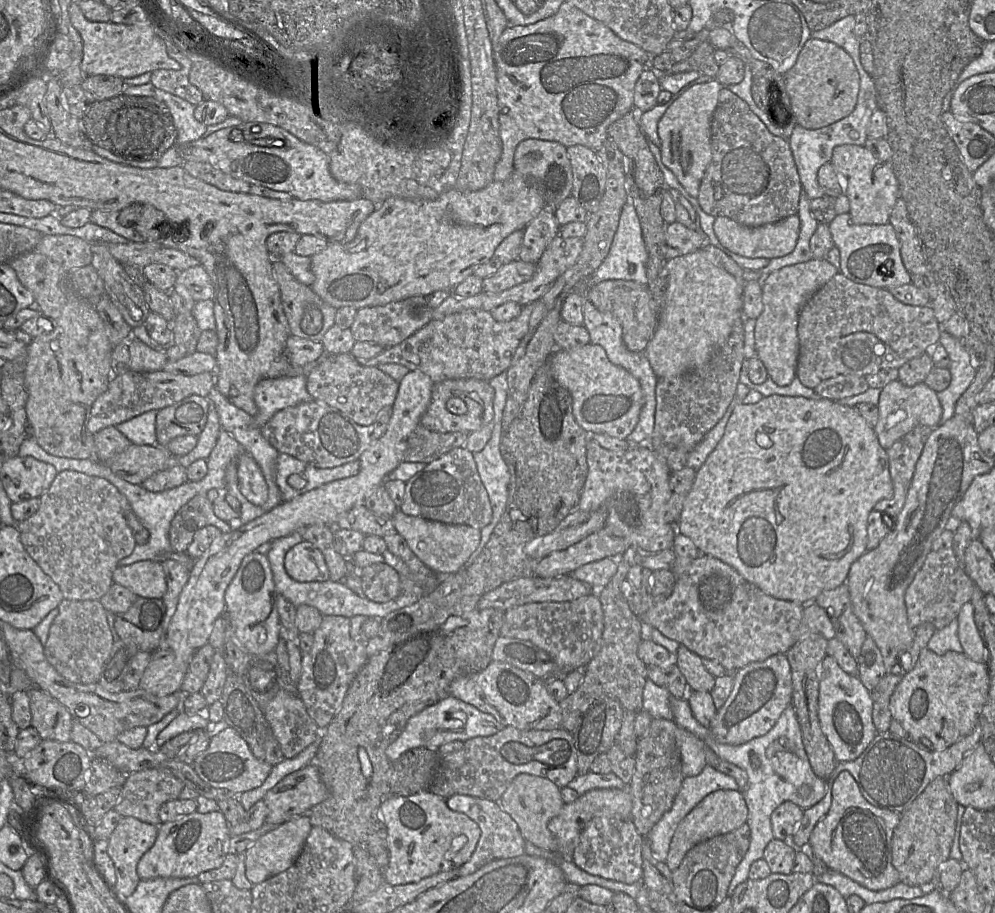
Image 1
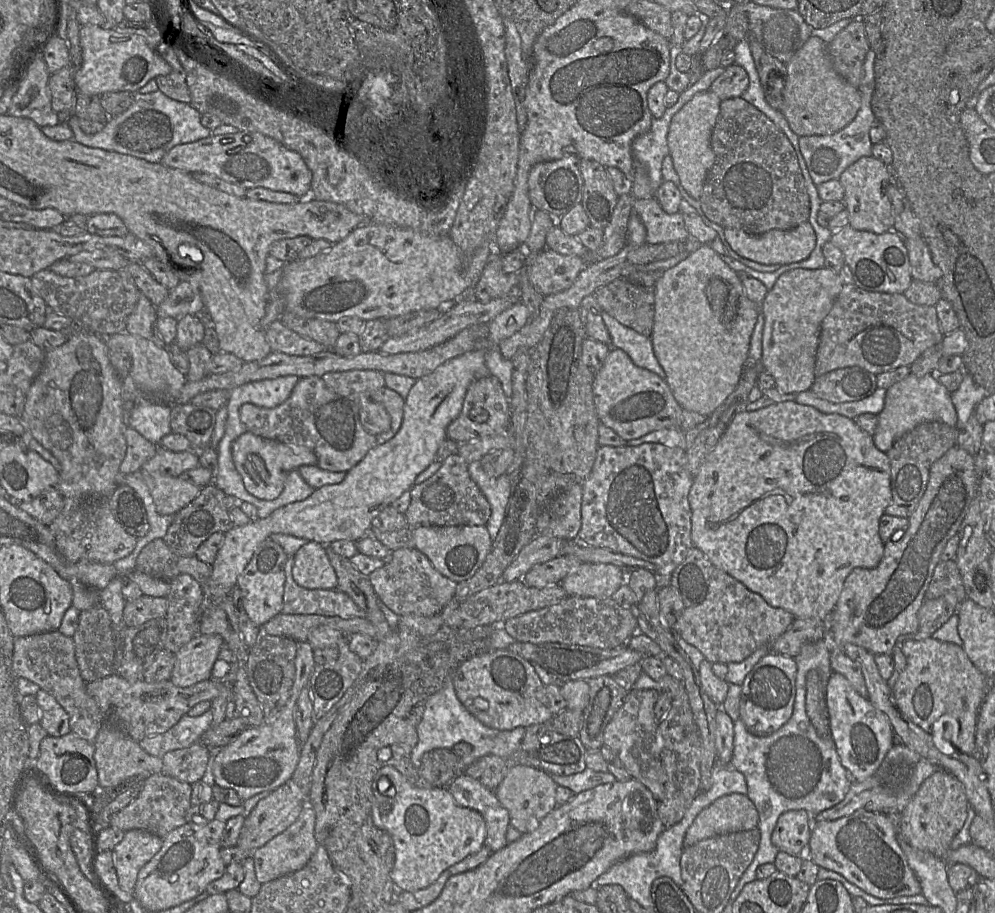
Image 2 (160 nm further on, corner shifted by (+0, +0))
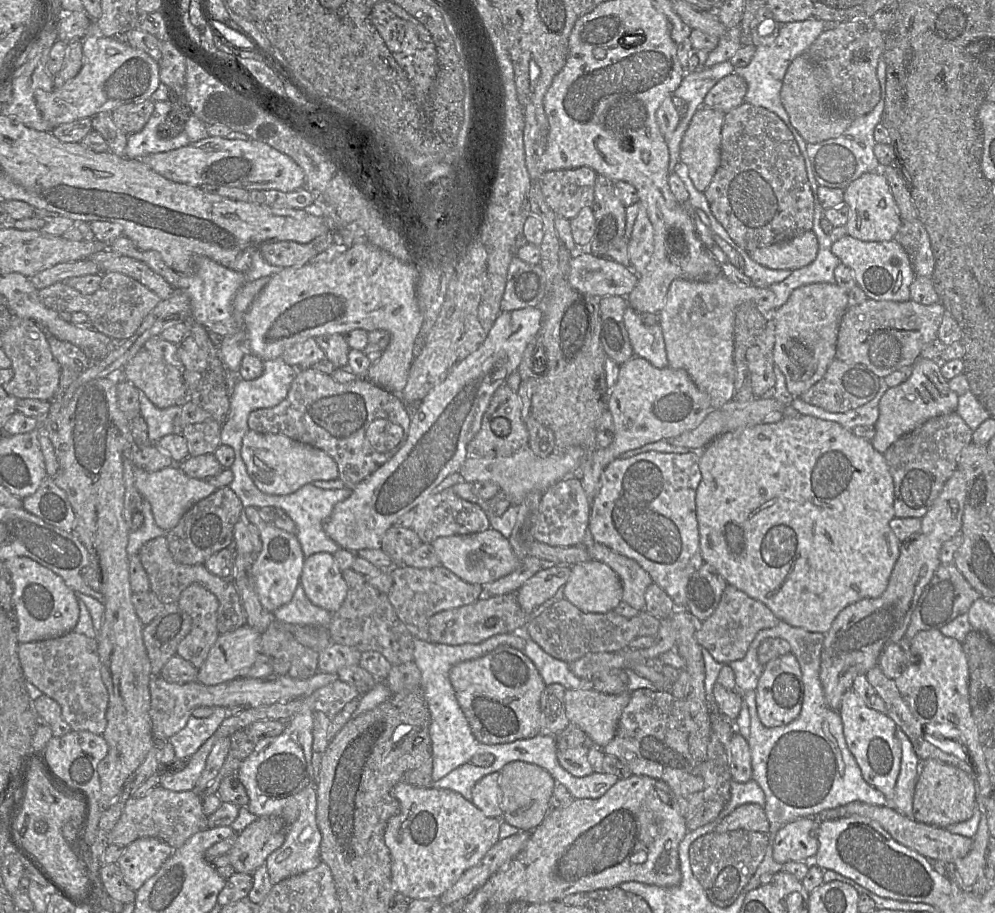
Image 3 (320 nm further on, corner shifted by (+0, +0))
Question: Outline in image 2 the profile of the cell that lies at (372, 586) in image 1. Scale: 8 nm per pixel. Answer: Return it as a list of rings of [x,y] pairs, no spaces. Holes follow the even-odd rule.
[[[401,548],[390,554],[392,561],[368,576],[383,604],[398,616],[430,617],[439,614],[452,600],[458,583],[439,573],[430,560],[415,548]]]

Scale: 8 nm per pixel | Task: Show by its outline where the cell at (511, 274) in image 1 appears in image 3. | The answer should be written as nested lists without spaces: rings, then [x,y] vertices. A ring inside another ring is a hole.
[[[586,249],[573,253],[569,284],[581,293],[596,297],[627,297],[638,282],[638,274],[613,259],[595,256]]]

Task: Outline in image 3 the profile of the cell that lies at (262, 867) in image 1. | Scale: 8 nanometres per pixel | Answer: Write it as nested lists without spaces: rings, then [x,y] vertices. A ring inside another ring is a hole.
[[[309,785],[296,797],[296,800],[299,805],[298,819],[288,828],[282,846],[272,852],[265,861],[273,884],[314,869],[322,862],[320,857],[322,835],[316,820],[317,793],[315,785]]]

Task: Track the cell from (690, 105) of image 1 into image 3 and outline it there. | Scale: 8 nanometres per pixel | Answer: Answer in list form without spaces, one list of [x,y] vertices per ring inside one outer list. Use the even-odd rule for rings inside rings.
[[[705,105],[693,115],[680,145],[680,161],[688,168],[694,187],[703,192],[710,185],[721,161],[721,133],[725,113]]]

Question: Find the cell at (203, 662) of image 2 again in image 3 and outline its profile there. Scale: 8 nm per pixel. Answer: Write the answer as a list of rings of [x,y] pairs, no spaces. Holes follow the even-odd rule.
[[[244,625],[233,632],[221,634],[211,648],[205,662],[198,668],[197,682],[217,685],[233,679],[245,677],[260,653],[261,633]]]

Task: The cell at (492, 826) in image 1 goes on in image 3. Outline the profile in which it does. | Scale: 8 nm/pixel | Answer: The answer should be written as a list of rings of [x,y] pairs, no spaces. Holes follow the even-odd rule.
[[[498,772],[484,776],[475,784],[471,802],[486,816],[501,819],[503,811]]]

